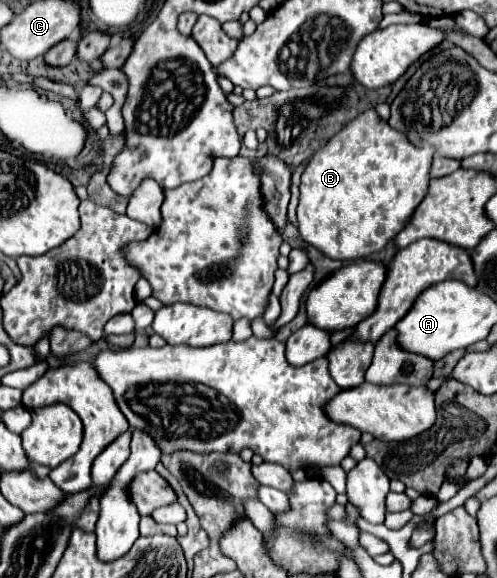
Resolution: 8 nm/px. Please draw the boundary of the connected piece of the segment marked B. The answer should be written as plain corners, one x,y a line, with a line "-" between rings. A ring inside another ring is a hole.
367,110
351,120
339,134
335,134
313,158
301,174
297,220
299,234
331,260
355,260
381,252
411,220
415,208
427,194
429,168
433,148
413,146
401,132
379,120
375,110

